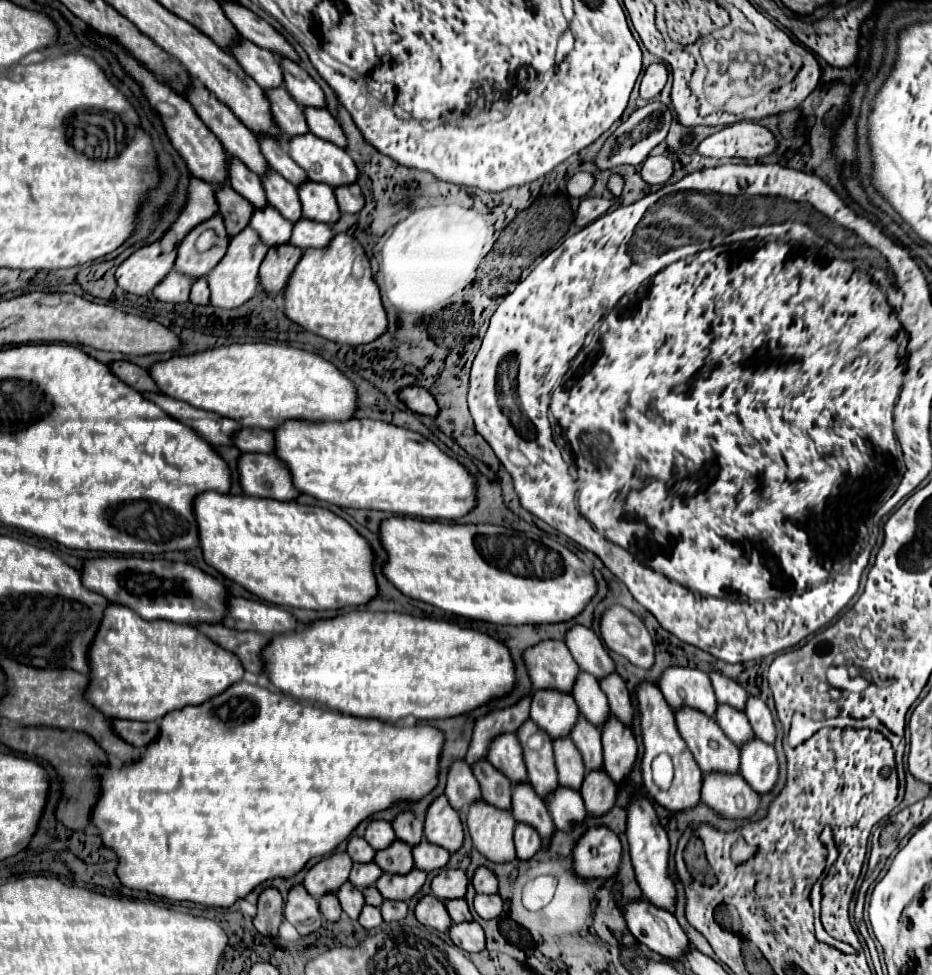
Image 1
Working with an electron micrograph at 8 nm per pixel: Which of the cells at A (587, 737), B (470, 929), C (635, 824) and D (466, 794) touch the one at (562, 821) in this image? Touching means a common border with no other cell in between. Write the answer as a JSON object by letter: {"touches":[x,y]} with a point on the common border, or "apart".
{"A":"apart","B":"apart","C":"apart","D":"apart"}

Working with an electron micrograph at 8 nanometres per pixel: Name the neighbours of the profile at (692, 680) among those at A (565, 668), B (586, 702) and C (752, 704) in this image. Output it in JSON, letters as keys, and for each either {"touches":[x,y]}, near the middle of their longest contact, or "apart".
{"A":"apart","B":"apart","C":"apart"}

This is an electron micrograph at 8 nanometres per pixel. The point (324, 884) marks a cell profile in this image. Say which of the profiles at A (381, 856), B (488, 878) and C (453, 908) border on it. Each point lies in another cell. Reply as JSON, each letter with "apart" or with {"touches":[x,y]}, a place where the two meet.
{"A":"apart","B":"apart","C":"apart"}

